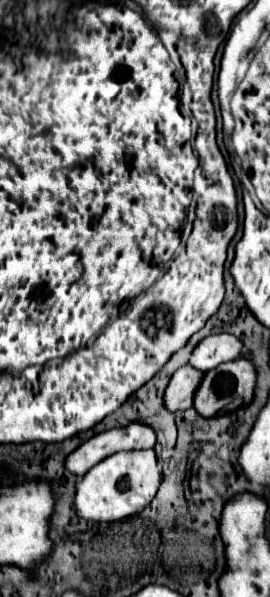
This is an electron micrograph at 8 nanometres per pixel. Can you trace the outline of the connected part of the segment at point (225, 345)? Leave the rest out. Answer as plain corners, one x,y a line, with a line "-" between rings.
218,333
218,335
210,335
204,337
194,351
190,353
190,361
188,365
194,367
196,371
208,371
224,361
232,361
238,359
242,351
242,343
230,335
230,333

